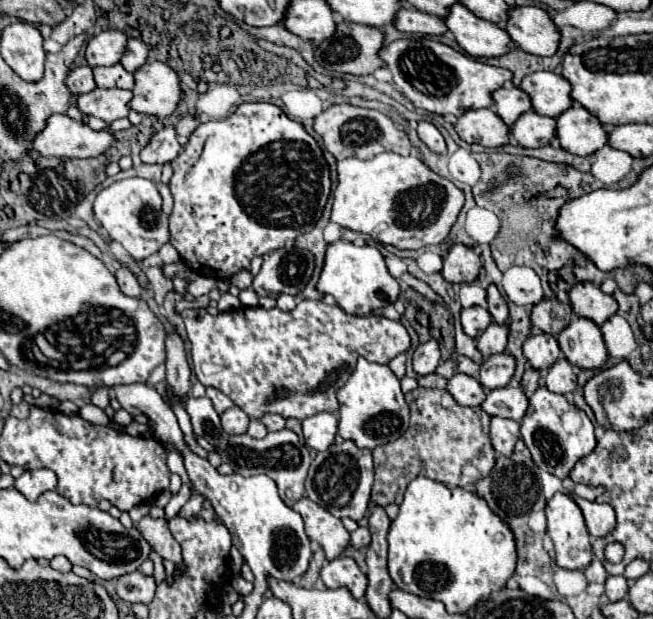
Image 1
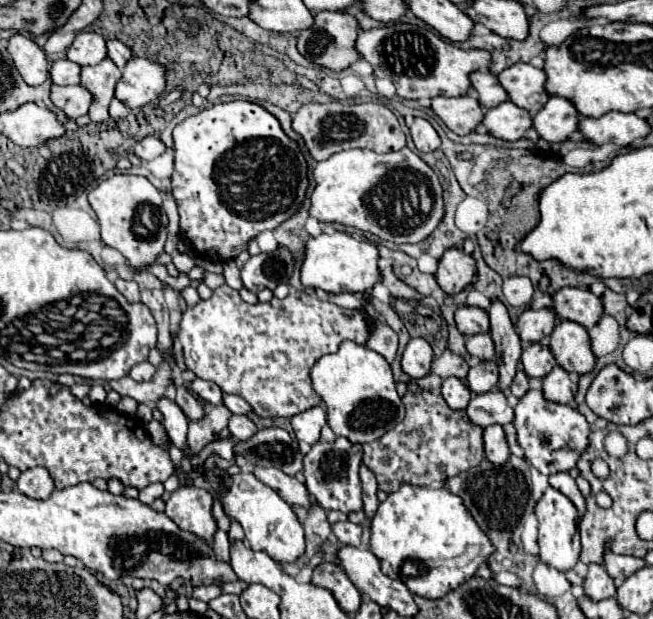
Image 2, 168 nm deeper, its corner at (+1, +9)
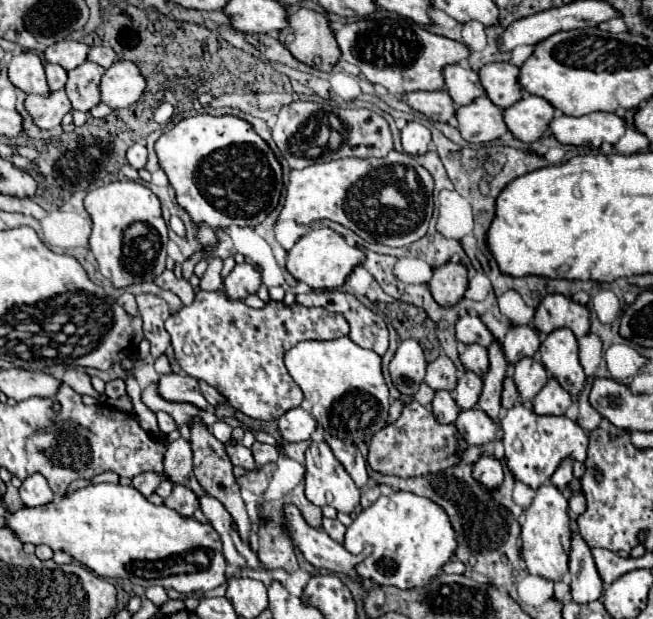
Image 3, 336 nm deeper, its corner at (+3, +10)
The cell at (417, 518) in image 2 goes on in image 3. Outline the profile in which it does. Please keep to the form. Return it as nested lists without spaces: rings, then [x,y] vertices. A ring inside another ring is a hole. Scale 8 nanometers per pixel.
[[[393,491],[389,497],[379,497],[355,517],[345,533],[345,547],[351,553],[361,553],[365,547],[371,547],[371,555],[357,567],[361,577],[373,579],[379,585],[413,589],[429,585],[433,577],[443,573],[443,565],[455,555],[457,535],[441,505],[409,491]]]

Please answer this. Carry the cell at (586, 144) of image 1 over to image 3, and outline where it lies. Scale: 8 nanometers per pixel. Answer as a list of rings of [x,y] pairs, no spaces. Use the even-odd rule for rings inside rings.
[[[525,93],[519,103],[505,109],[509,131],[523,143],[539,141],[549,131],[549,121],[553,121],[553,117],[553,105],[543,97],[533,97],[531,93]]]

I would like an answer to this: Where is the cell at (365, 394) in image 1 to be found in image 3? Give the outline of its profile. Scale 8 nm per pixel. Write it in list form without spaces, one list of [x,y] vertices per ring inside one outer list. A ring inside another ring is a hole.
[[[339,337],[333,341],[303,341],[285,353],[285,365],[295,383],[303,389],[305,399],[311,401],[313,417],[329,435],[349,443],[359,443],[367,441],[387,425],[391,399],[381,371],[381,357],[377,353],[355,345],[349,337]]]

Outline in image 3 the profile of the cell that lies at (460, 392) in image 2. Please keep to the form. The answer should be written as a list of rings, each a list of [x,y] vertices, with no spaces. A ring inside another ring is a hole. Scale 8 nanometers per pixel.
[[[445,389],[435,393],[435,399],[433,399],[431,405],[433,405],[433,413],[435,413],[439,423],[453,423],[457,419],[459,411],[461,411],[459,405],[453,401],[451,393],[445,391]]]

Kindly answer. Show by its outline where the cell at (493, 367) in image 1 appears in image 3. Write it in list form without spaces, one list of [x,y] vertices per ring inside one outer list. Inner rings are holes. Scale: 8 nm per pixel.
[[[465,371],[465,375],[461,377],[461,381],[455,387],[457,405],[461,409],[475,407],[475,403],[479,401],[479,395],[481,395],[481,385],[483,385],[481,377],[477,377],[472,371]]]

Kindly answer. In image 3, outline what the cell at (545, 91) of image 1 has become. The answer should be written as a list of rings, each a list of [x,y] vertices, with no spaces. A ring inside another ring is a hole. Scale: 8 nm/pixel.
[[[491,63],[479,71],[487,97],[501,109],[515,105],[515,101],[521,101],[523,97],[523,89],[521,85],[517,85],[519,71],[521,69],[511,63]]]

